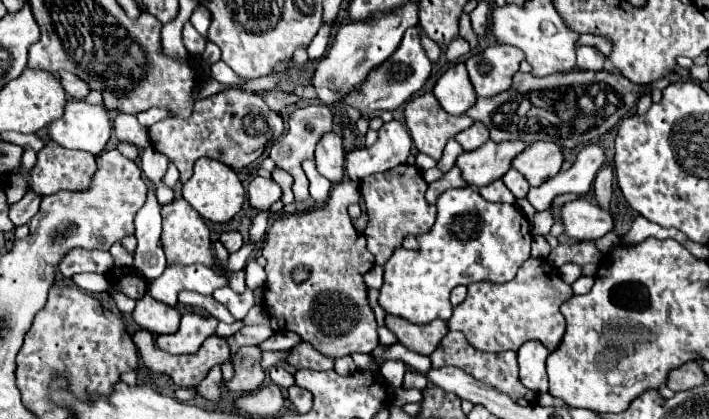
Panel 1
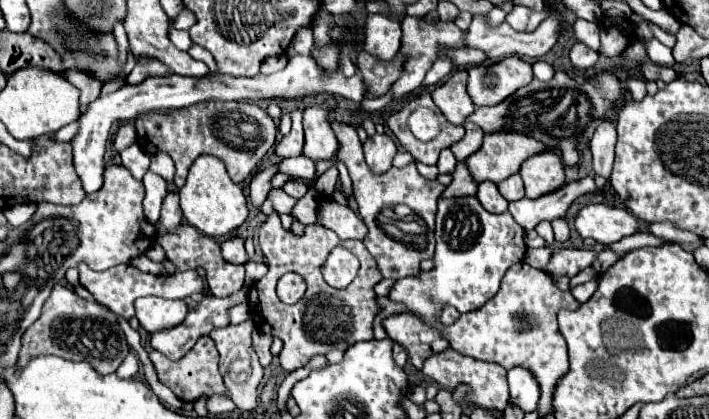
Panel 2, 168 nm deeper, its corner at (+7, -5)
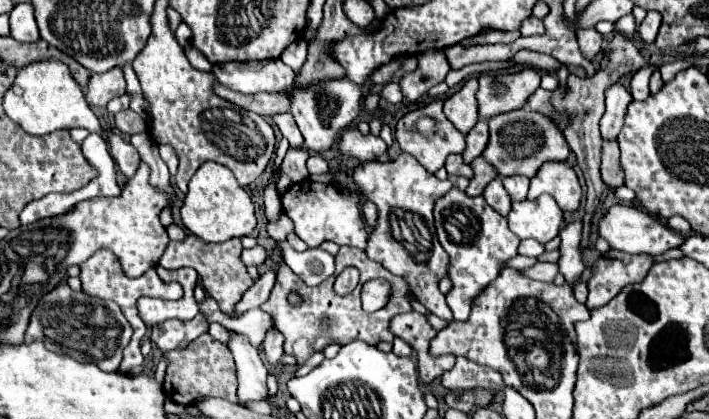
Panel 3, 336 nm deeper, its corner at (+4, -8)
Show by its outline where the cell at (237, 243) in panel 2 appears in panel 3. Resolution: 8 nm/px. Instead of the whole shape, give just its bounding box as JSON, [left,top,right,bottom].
[242,247,268,267]

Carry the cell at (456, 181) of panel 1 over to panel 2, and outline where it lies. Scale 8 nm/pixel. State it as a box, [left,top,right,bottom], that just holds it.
[441,162,477,198]

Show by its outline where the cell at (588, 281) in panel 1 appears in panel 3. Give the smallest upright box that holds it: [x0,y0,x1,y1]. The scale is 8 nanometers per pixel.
[588,251,652,309]

